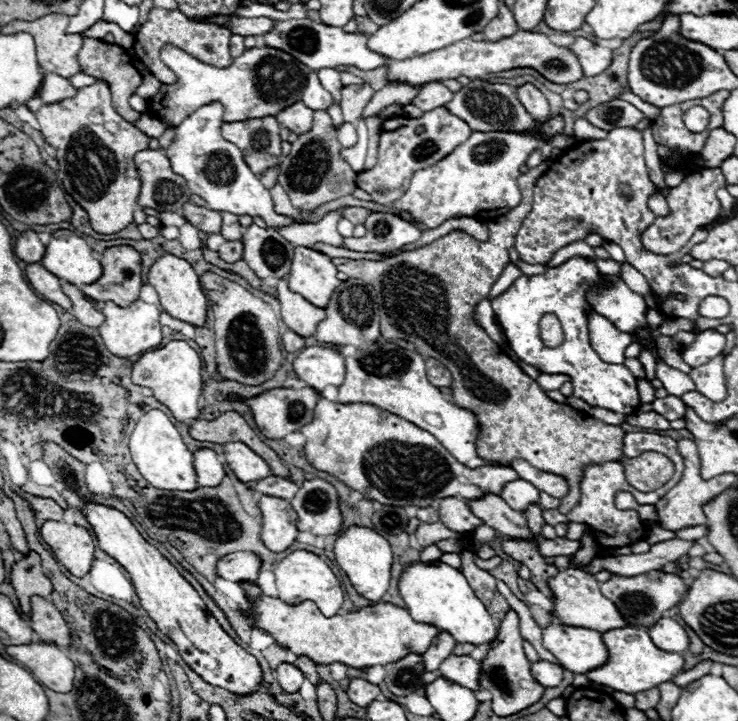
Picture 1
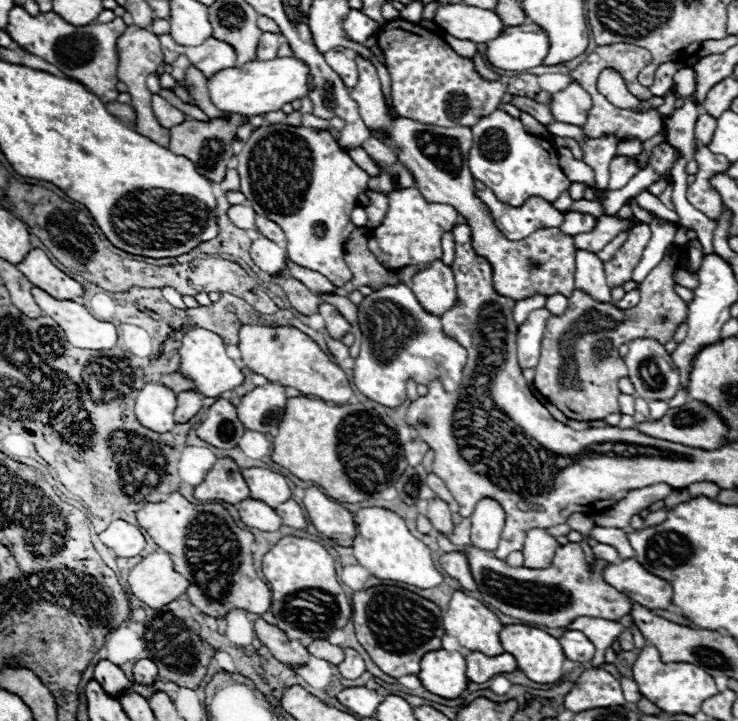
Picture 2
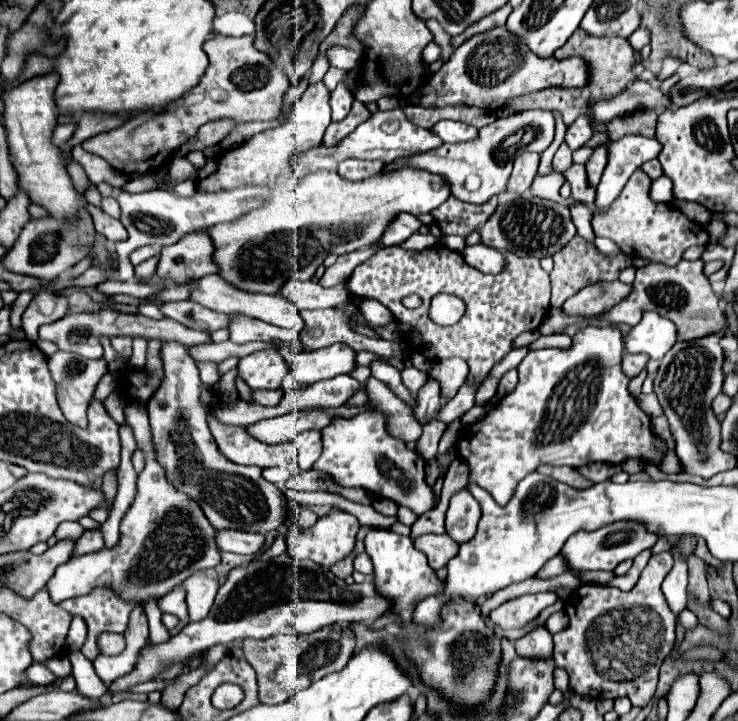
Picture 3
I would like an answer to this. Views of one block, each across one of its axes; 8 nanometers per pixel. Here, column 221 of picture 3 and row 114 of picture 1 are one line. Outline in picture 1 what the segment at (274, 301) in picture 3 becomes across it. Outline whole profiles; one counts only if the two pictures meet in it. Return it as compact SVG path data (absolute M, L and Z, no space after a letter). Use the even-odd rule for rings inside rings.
M298 102L298 104L290 104L288 108L284 108L284 112L280 112L276 116L276 120L290 128L292 132L296 134L302 134L302 132L308 132L310 126L312 126L312 110L306 108L304 102Z

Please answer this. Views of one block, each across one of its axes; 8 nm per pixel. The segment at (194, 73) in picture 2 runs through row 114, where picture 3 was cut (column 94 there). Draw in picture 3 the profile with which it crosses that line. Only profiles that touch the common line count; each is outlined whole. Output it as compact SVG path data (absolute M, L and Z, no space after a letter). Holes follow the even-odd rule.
M88 204L88 210L90 210L92 218L94 218L94 226L96 226L98 234L106 236L110 242L118 242L118 240L128 238L128 232L126 232L126 228L122 226L120 220L114 220L114 218L106 216L106 212L102 212L100 208L90 206L90 204Z

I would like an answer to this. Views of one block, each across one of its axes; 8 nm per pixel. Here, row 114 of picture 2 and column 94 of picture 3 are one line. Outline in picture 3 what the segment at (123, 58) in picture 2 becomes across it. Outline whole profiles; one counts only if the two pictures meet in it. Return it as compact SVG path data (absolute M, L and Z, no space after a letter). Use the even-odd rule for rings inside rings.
M214 36L204 42L204 52L210 60L200 84L186 92L180 100L156 116L138 114L126 120L120 128L98 134L82 142L90 154L104 158L114 170L130 174L146 174L172 160L176 148L196 136L198 128L212 120L230 118L234 122L276 120L282 112L282 98L290 86L288 76L260 50L254 48L254 36Z

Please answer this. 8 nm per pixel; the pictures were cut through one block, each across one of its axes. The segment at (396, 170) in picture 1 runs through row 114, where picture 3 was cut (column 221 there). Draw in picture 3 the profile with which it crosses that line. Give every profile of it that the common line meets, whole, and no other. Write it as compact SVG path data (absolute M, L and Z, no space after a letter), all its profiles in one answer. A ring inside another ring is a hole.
M208 416L208 426L222 456L226 456L236 464L258 466L258 468L296 464L294 442L264 444L254 436L248 436L244 426L228 426L216 420L214 416Z

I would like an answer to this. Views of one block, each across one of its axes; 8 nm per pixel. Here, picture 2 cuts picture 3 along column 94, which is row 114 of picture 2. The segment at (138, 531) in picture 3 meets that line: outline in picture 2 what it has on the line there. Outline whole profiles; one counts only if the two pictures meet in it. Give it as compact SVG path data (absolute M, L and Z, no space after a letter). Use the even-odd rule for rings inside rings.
M572 80L564 90L552 94L552 100L548 106L554 120L582 126L592 108L592 100L590 100L590 94L580 84L574 84Z

